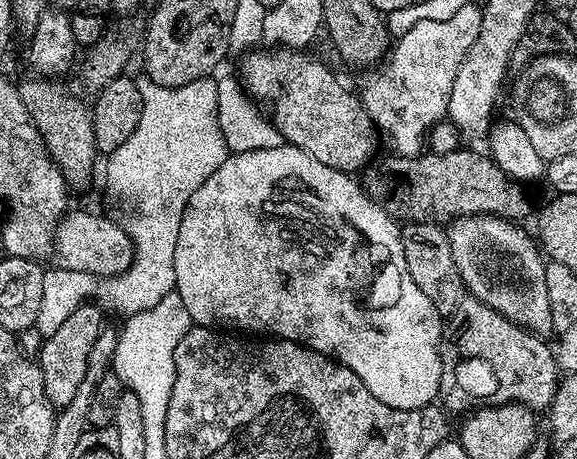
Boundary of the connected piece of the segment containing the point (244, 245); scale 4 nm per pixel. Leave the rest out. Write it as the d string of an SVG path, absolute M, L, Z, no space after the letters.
M283 142L272 150L252 150L251 152L236 152L227 155L226 160L192 194L188 199L180 220L180 232L177 235L175 252L175 284L174 287L184 306L188 310L191 321L198 326L218 326L221 320L231 320L238 329L246 334L269 334L279 340L296 340L305 348L323 352L333 356L338 363L348 366L380 402L393 408L423 408L425 404L435 403L439 399L442 386L442 329L443 317L424 298L424 294L416 286L416 282L407 279L404 286L394 292L394 284L386 280L386 256L378 252L378 235L382 232L384 213L375 200L370 199L365 188L351 173L341 172L332 166L324 166L324 162L316 162L312 154L304 154L296 146Z

